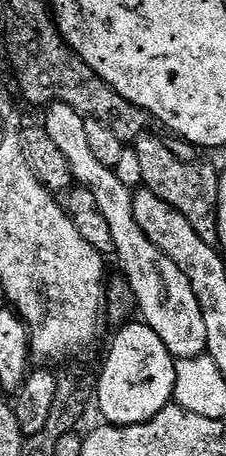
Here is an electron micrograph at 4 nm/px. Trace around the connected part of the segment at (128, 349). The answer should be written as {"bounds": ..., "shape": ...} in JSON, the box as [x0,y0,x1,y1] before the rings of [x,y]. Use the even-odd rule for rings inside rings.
{"bounds":[95,321,177,427],"shape":[[[130,321],[118,331],[121,332],[114,337],[109,356],[101,367],[101,376],[97,379],[95,407],[97,403],[106,424],[130,427],[147,422],[174,402],[177,360],[167,345],[159,341],[159,333],[155,333],[155,329],[151,329],[144,321]]]}

